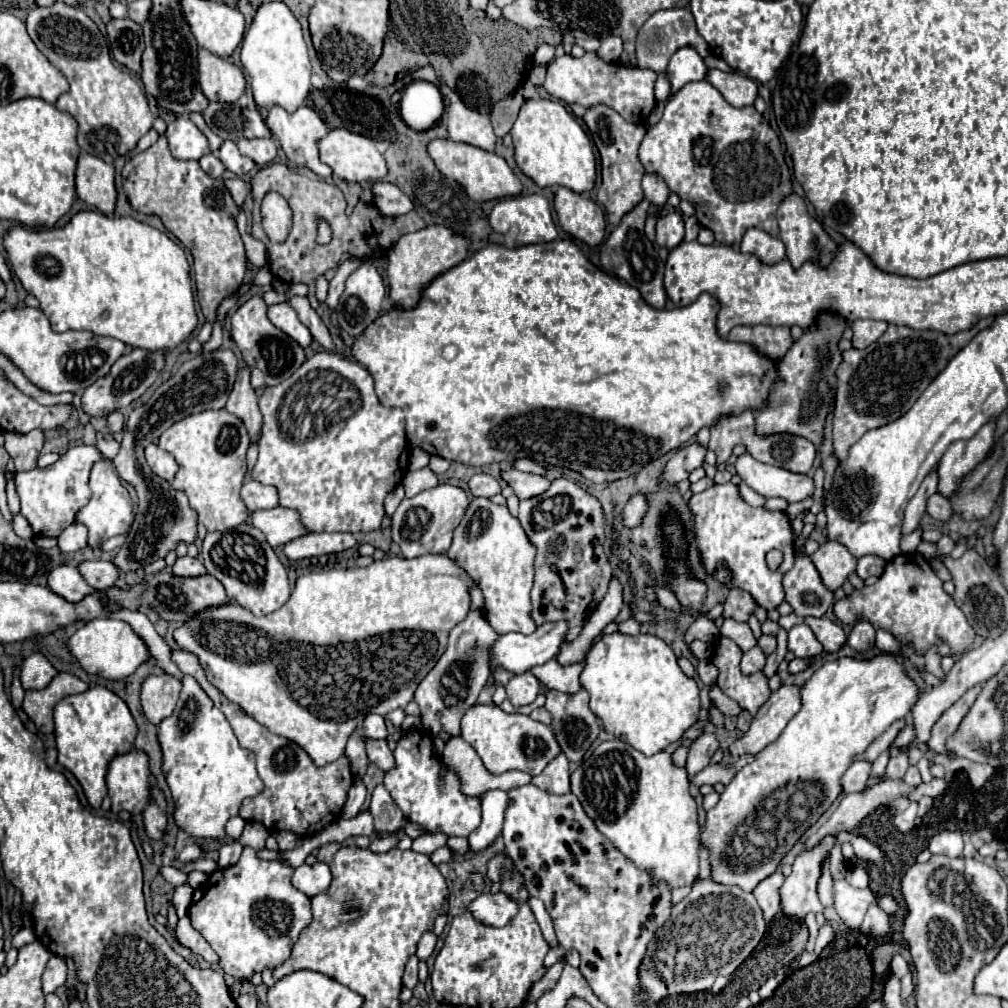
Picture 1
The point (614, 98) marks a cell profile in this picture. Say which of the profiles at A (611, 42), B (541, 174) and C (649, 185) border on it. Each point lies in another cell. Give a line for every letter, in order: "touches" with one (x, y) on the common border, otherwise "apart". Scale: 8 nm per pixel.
A: touches (605, 59)
B: touches (556, 99)
C: apart

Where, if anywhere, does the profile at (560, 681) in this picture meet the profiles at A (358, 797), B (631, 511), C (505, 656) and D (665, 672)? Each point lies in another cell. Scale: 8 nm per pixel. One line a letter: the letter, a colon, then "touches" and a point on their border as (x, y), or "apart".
A: apart
B: apart
C: touches (541, 664)
D: touches (580, 674)

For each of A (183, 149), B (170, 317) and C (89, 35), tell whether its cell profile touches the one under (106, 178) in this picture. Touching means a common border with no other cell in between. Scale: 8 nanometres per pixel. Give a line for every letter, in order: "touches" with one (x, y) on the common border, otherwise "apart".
A: apart
B: touches (101, 211)
C: touches (97, 156)

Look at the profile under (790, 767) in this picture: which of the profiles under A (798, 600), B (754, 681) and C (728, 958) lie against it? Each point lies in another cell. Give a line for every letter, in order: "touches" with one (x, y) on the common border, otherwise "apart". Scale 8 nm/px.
A: apart
B: apart
C: touches (730, 884)

